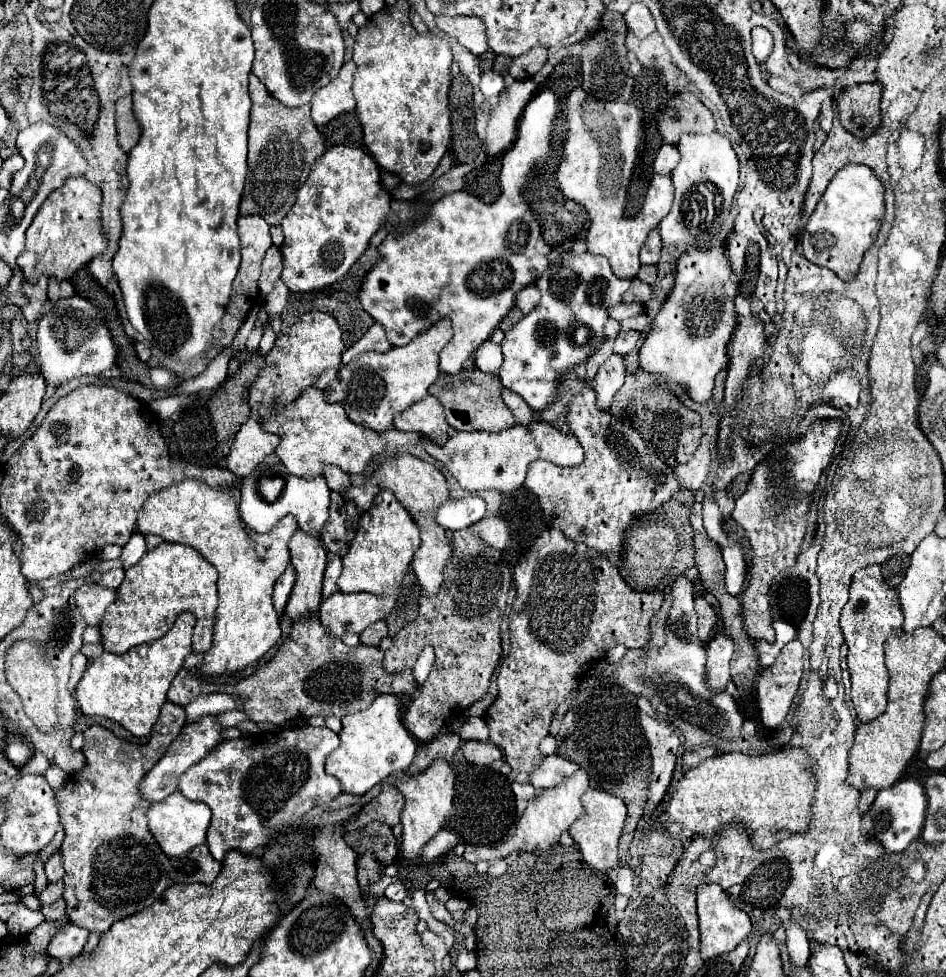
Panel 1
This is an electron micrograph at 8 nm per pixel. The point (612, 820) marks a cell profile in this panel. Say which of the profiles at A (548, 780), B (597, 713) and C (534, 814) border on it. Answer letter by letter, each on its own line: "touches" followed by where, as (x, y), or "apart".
A: apart
B: touches (624, 821)
C: touches (583, 809)

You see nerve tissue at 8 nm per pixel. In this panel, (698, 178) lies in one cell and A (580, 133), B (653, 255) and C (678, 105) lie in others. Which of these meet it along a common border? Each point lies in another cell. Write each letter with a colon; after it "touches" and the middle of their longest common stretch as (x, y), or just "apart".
A: touches (672, 201)
B: touches (659, 234)
C: touches (693, 132)

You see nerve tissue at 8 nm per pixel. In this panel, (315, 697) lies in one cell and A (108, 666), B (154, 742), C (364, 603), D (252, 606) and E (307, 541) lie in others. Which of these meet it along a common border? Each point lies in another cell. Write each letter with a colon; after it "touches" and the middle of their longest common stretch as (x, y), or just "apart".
A: touches (171, 683)
B: touches (175, 703)
C: touches (325, 627)
D: touches (201, 676)
E: touches (304, 617)

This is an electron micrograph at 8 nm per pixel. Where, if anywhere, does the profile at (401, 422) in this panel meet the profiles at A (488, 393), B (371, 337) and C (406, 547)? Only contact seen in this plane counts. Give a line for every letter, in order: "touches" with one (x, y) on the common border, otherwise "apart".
A: touches (442, 408)
B: apart
C: apart

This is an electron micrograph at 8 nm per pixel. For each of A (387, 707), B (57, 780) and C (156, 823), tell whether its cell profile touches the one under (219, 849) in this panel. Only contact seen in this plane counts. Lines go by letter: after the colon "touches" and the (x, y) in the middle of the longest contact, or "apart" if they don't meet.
A: touches (329, 772)
B: apart
C: touches (203, 803)

